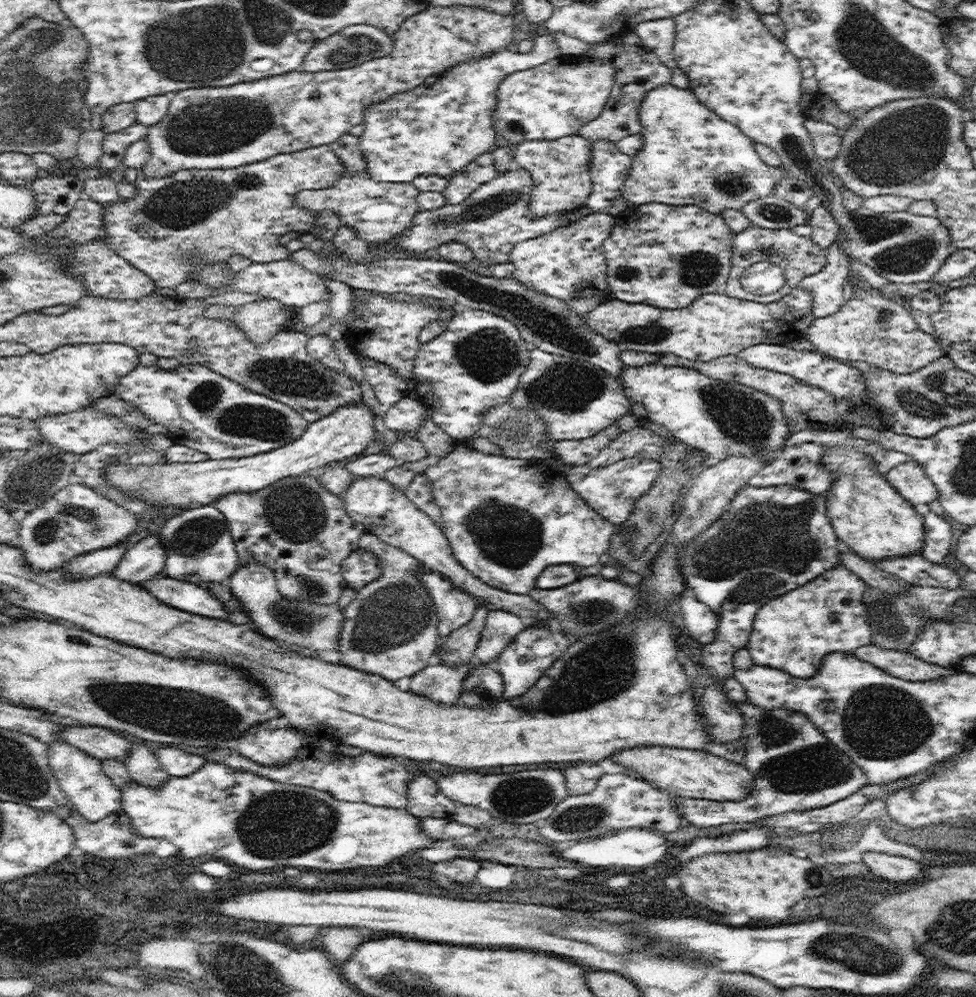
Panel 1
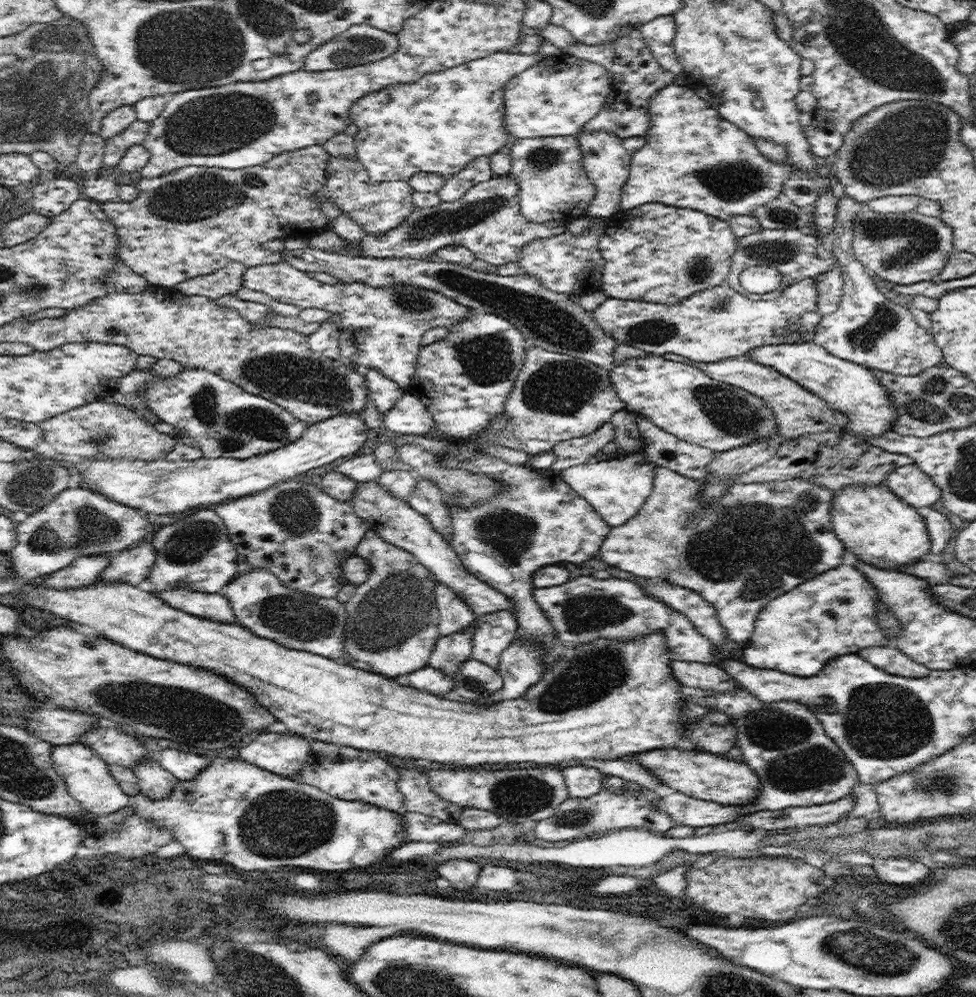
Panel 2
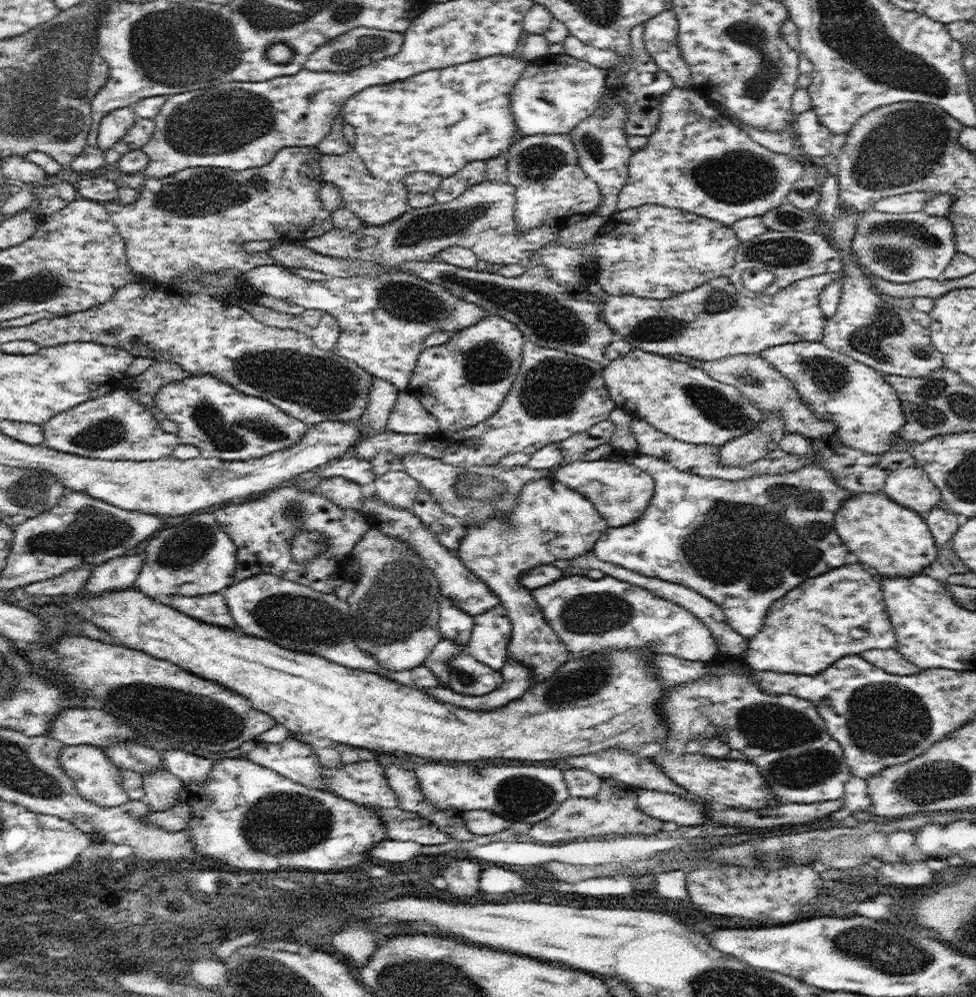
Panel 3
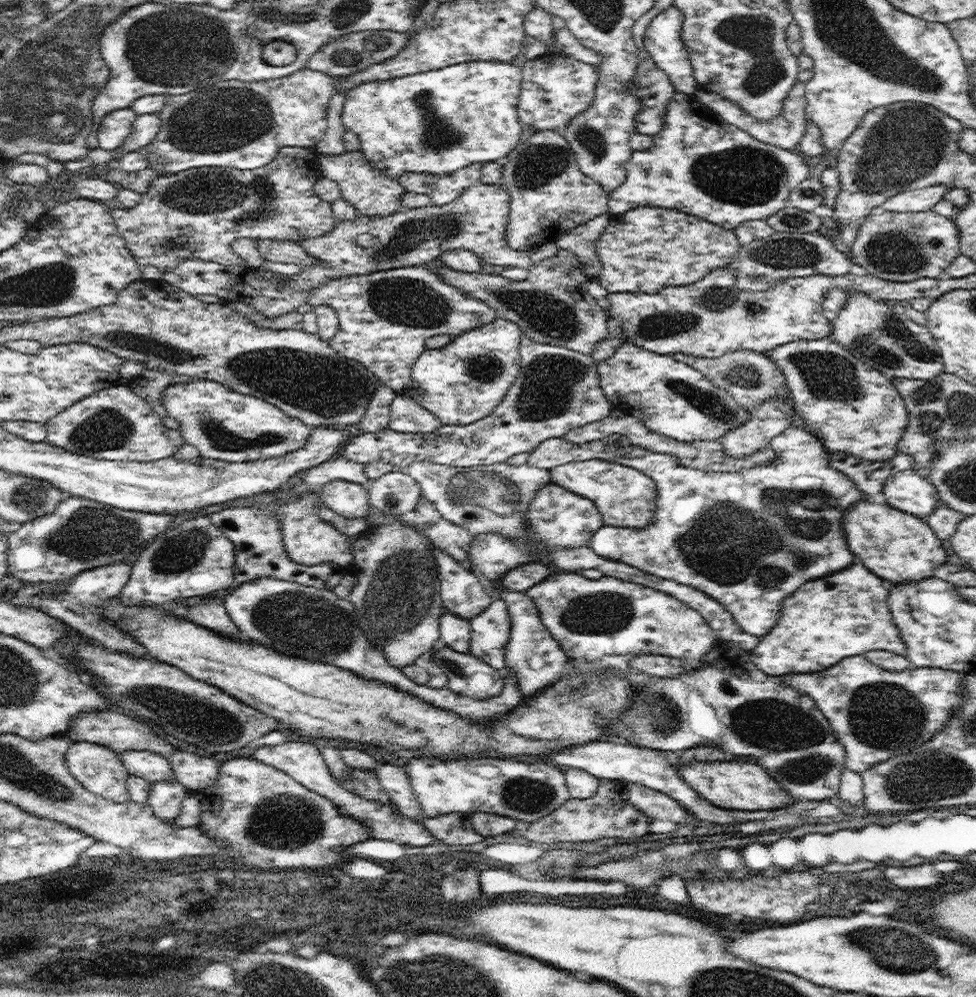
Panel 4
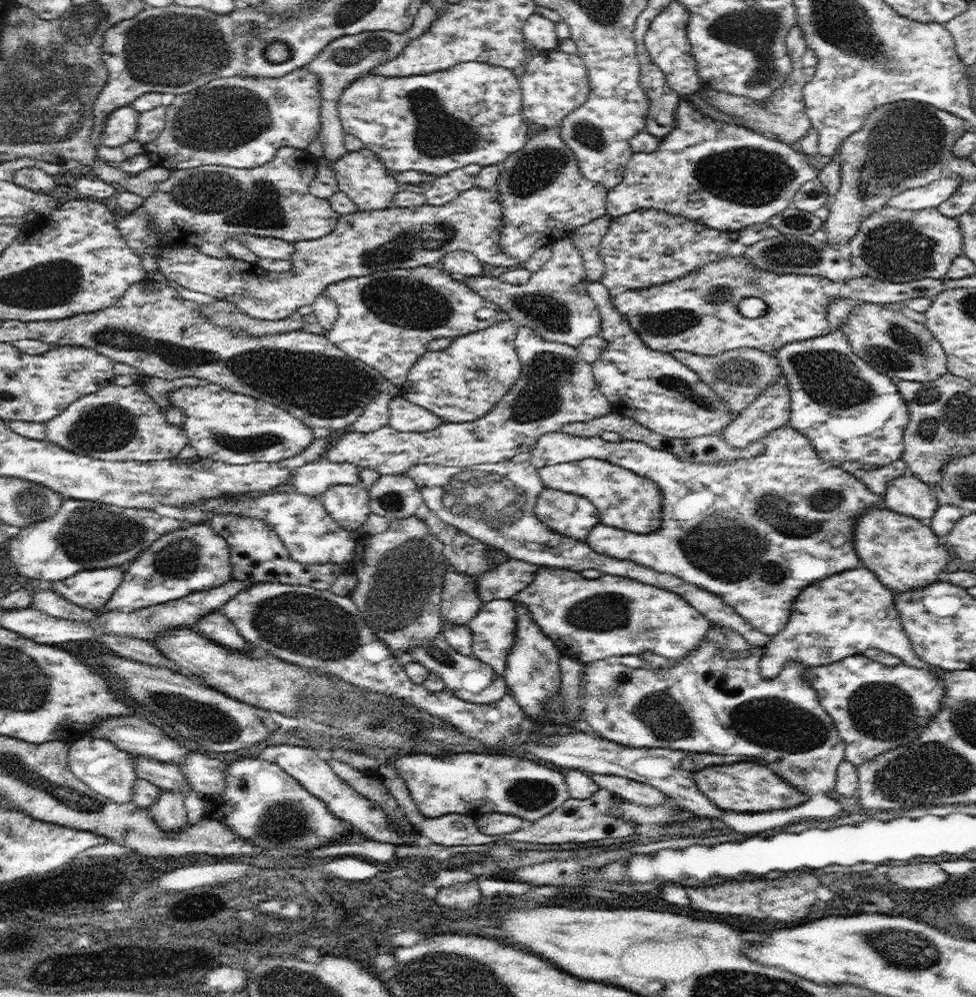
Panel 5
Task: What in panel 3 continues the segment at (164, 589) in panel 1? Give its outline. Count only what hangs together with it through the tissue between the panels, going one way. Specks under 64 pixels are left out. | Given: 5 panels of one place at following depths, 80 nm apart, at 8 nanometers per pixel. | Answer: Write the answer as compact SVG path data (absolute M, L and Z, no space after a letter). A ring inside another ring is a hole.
M223 592L198 596L172 595L168 603L175 610L204 623L238 629L230 616Z

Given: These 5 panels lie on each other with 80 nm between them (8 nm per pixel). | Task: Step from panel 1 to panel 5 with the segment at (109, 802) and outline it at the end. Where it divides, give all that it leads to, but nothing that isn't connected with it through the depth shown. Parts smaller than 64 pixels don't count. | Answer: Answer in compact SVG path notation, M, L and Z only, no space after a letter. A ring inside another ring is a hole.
M90 735L83 736L71 744L67 762L70 770L99 795L118 804L133 800L133 786L137 779L134 759L129 752L124 752L113 742L103 738L93 738Z

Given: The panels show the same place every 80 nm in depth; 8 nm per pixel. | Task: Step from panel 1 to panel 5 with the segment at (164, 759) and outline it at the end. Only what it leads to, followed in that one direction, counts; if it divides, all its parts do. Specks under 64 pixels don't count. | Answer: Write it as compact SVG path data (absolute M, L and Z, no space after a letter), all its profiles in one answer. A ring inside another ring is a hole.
M192 750L179 765L192 791L204 797L220 794L225 789L227 765L205 753Z

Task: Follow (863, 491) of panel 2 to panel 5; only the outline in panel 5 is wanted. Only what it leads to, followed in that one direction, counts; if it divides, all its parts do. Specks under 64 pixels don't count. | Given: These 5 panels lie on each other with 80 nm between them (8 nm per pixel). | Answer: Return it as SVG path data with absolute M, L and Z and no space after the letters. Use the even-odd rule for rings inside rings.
M870 508L870 512L860 515L853 535L854 548L862 566L871 570L884 586L896 594L940 581L938 575L946 569L953 556L943 539L921 520L887 509Z

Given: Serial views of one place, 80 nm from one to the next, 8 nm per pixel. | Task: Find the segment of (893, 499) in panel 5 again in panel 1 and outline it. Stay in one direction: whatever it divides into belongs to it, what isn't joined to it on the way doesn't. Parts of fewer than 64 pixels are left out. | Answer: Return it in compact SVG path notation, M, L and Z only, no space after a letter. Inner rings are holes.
M914 460L902 461L885 473L885 478L913 507L928 505L939 497L938 490L926 476L924 467Z

